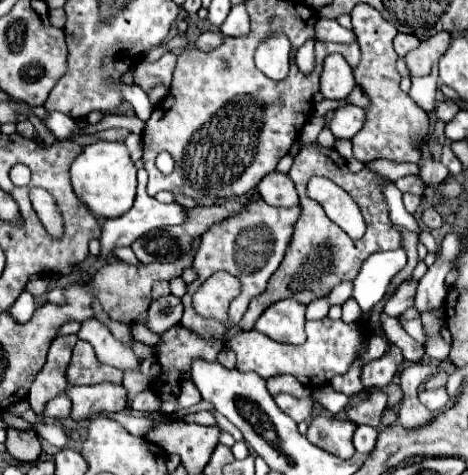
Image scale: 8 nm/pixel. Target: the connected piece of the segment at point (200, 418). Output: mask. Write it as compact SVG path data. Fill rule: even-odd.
M193 412L193 414L187 414L185 418L187 423L196 423L204 426L215 426L217 425L217 420L211 412Z

